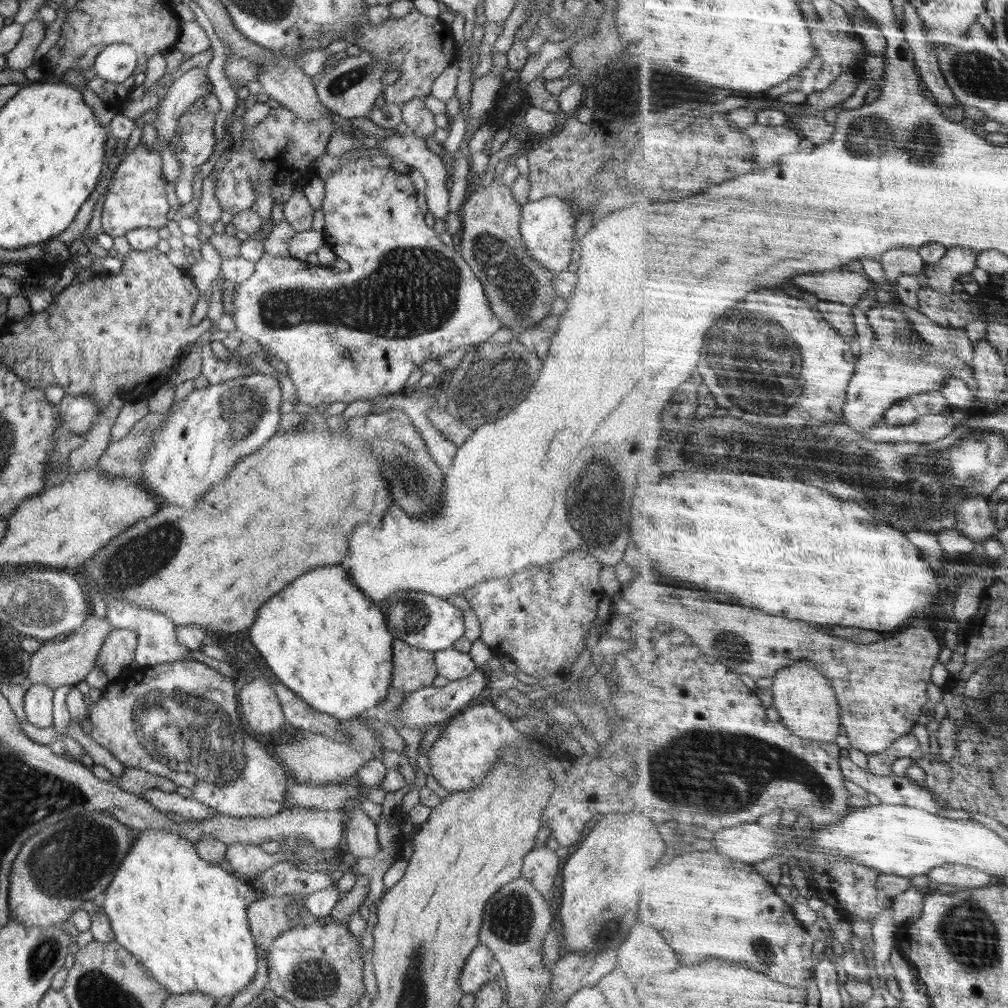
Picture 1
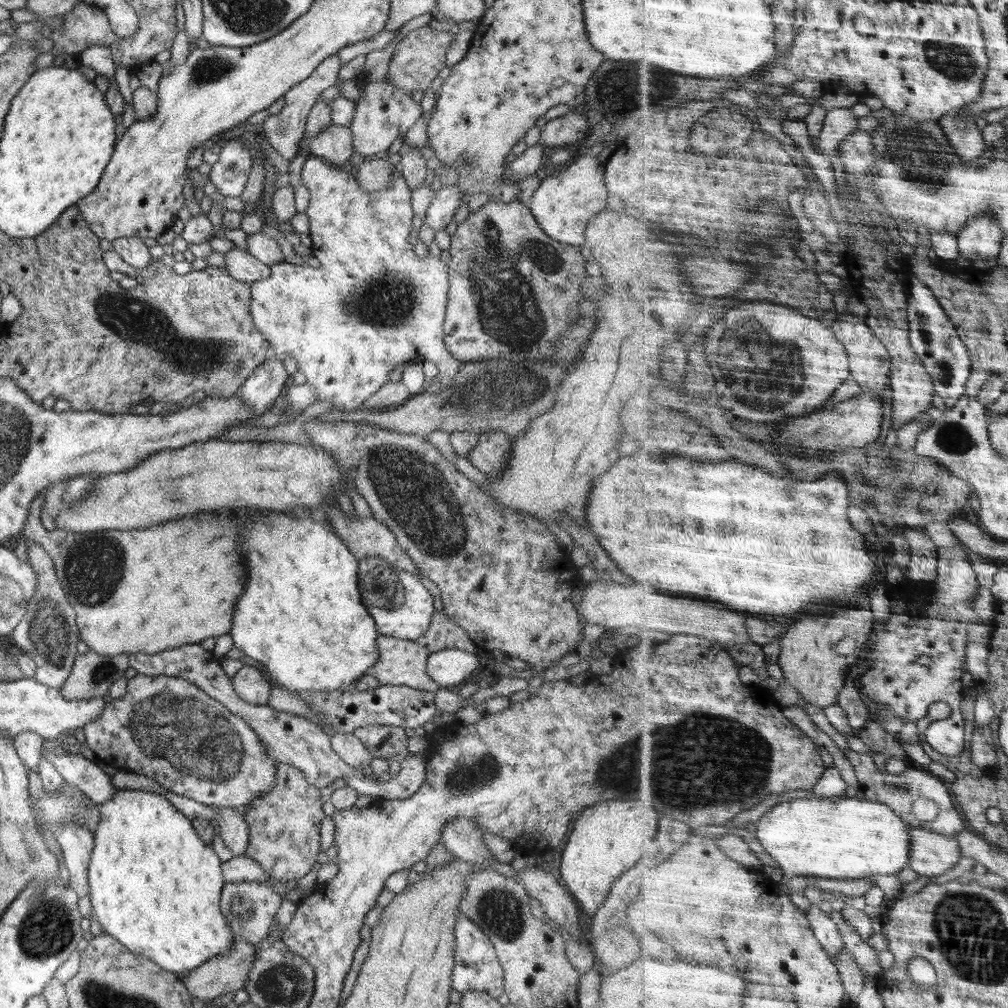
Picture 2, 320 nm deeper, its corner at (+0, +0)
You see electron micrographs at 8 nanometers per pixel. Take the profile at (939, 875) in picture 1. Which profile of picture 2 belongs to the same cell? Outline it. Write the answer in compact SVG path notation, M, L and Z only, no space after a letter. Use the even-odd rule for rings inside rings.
M914 827L911 837L909 866L920 875L938 877L962 860L961 842L956 836Z

